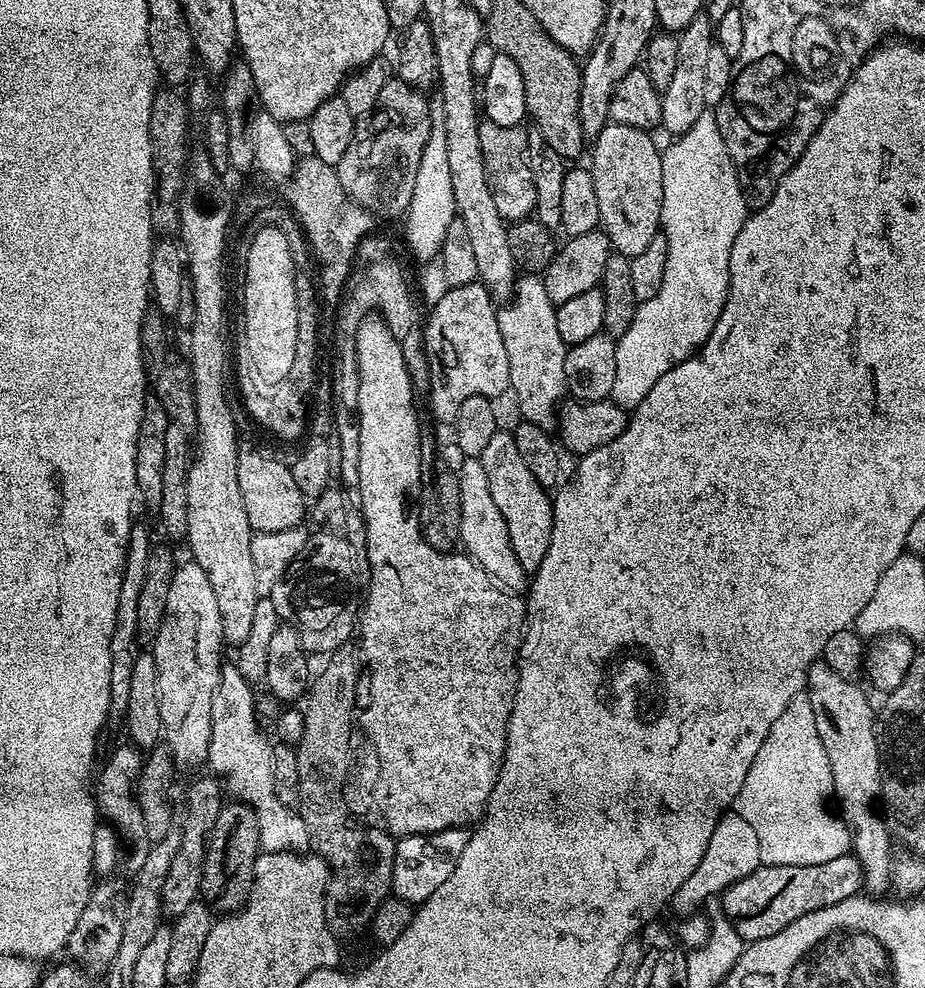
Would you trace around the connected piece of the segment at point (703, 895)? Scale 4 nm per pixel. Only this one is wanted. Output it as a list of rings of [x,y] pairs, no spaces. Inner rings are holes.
[[[727,812],[715,824],[714,833],[710,836],[710,842],[707,843],[706,852],[702,856],[702,862],[698,864],[698,869],[682,882],[672,896],[670,908],[673,908],[680,918],[695,915],[699,911],[698,906],[706,899],[723,893],[734,882],[748,877],[754,869],[761,867],[761,864],[758,834],[755,833],[750,822],[742,818],[739,813]]]

